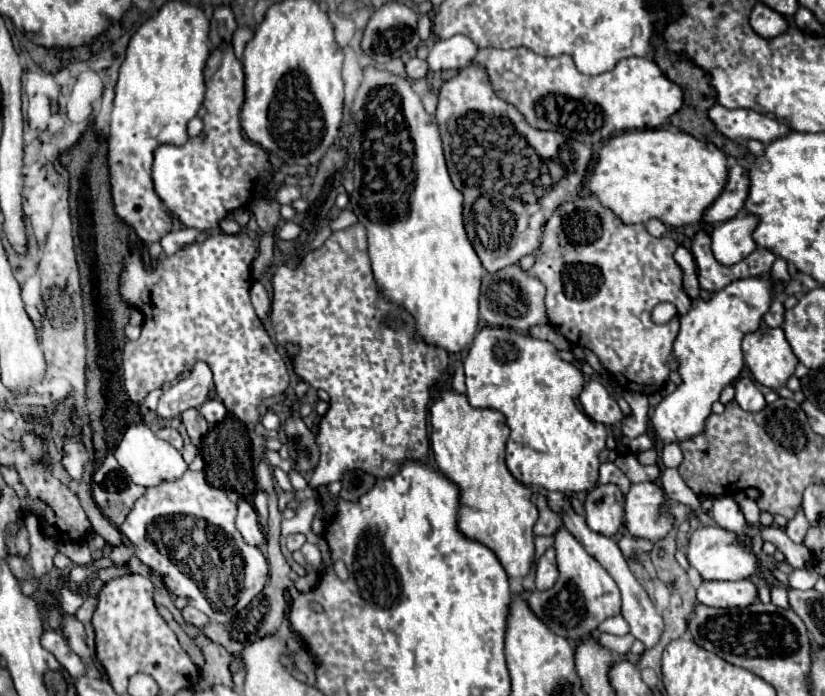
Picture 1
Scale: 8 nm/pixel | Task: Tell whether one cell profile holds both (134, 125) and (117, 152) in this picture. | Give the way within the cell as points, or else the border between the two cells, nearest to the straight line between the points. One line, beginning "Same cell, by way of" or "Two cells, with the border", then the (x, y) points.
Same cell, by way of (124, 139)

